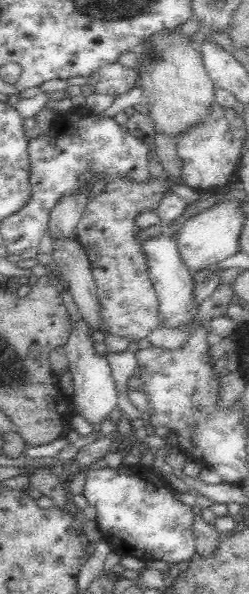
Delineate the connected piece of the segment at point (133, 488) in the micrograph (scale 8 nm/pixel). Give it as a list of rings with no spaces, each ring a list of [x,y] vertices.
[[[141,464],[122,465],[116,469],[86,469],[85,483],[81,494],[89,506],[96,511],[96,522],[103,539],[114,548],[120,556],[133,556],[139,560],[161,560],[167,564],[189,561],[195,552],[193,527],[193,508],[173,496],[174,488],[165,476],[157,476],[151,467]]]

